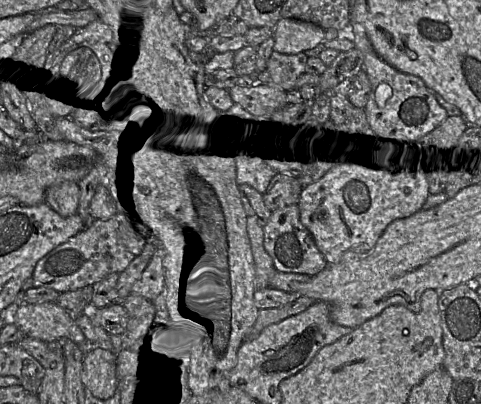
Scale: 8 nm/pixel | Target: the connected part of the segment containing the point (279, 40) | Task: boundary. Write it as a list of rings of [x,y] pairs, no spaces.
[[[280,18],[273,29],[273,36],[273,51],[286,55],[296,55],[327,42],[324,40],[325,29],[299,19]]]

